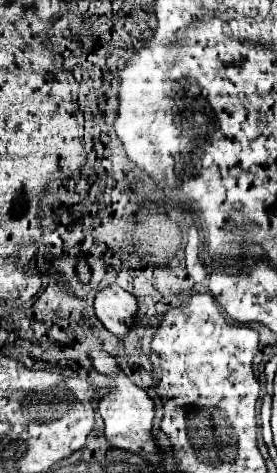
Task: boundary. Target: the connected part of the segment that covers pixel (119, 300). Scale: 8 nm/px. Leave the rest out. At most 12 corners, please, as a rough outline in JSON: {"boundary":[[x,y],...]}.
{"boundary":[[115,283],[95,297],[113,335],[135,327],[137,297]]}

